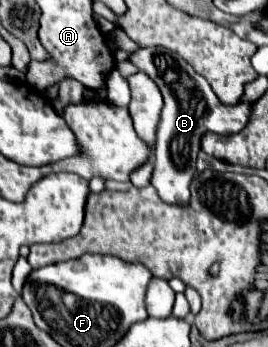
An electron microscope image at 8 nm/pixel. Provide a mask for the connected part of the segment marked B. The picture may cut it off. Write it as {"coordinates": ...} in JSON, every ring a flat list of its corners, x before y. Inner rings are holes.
{"coordinates":[[141,48,129,58,141,72,145,72,159,86,163,94,161,122,157,128,157,142,153,148,155,168,151,184,157,188,159,198,167,204,187,204,189,202,189,182,195,176,195,158,201,148,201,138,207,132,215,134,235,134,245,128,251,116,251,102,241,102,237,106,223,106,213,94,209,82,201,78,183,58,165,48]]}

